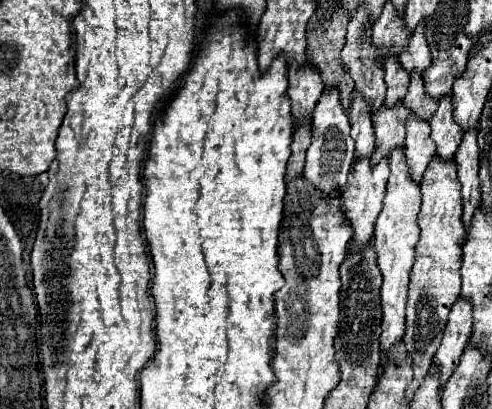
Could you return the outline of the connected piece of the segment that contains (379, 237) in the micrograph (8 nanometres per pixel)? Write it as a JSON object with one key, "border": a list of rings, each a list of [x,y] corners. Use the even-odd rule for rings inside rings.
{"border":[[[394,149],[390,153],[390,179],[386,187],[384,207],[378,215],[376,227],[374,227],[374,245],[378,251],[378,267],[382,271],[384,283],[380,289],[382,295],[382,359],[390,351],[390,347],[402,339],[404,335],[404,309],[406,309],[406,295],[408,295],[408,277],[414,263],[414,247],[420,239],[420,227],[418,227],[418,213],[420,213],[420,187],[416,181],[412,181],[412,175],[408,173],[404,149]]]}

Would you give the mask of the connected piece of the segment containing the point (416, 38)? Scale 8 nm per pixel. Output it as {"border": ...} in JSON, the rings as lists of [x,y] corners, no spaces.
{"border":[[[420,25],[420,29],[416,29],[416,33],[412,33],[412,37],[410,37],[410,45],[404,49],[404,53],[398,55],[398,59],[406,71],[424,73],[432,61],[424,33],[426,33],[426,25]]]}

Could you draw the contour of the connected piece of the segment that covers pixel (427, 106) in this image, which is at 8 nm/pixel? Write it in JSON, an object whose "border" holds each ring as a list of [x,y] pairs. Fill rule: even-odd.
{"border":[[[410,73],[410,87],[408,87],[408,93],[404,97],[404,105],[420,115],[420,117],[426,117],[430,119],[432,113],[436,111],[436,105],[438,101],[432,101],[432,97],[428,97],[424,85],[422,85],[422,75],[420,73]]]}

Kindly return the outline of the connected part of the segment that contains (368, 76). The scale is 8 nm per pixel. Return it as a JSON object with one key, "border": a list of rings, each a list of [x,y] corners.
{"border":[[[360,5],[360,9],[352,15],[352,19],[348,23],[346,45],[342,49],[342,61],[356,83],[356,91],[360,91],[364,95],[366,103],[370,105],[370,113],[380,109],[384,103],[384,95],[386,95],[384,67],[376,65],[376,45],[372,45],[372,25],[368,21],[368,11],[364,9],[364,5]]]}

